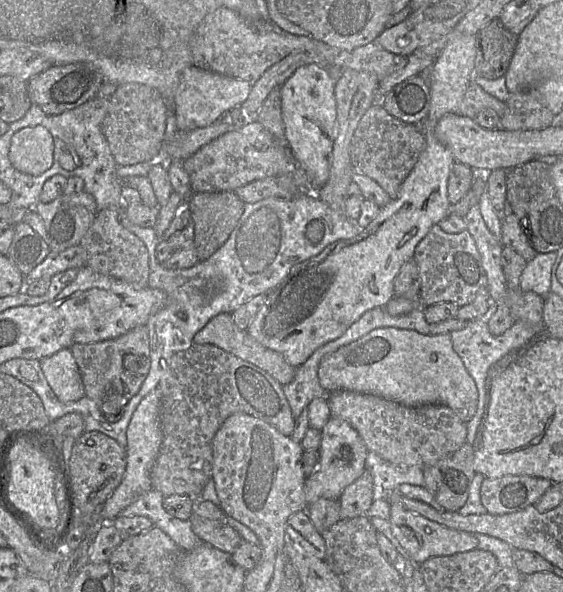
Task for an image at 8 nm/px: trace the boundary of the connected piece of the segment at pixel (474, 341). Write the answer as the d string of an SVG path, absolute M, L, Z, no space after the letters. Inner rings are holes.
M487 317L475 319L469 324L457 331L450 333L453 348L462 359L468 373L473 378L478 391L484 397L485 395L485 379L489 368L502 359L505 355L522 348L531 338L539 331L539 329L523 322L516 320L513 325L499 336L490 333L487 325Z

